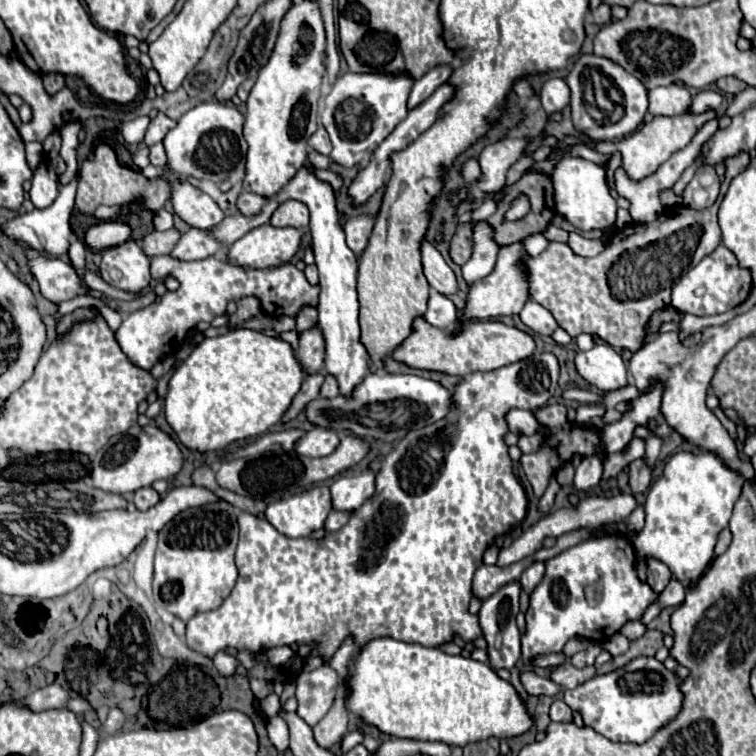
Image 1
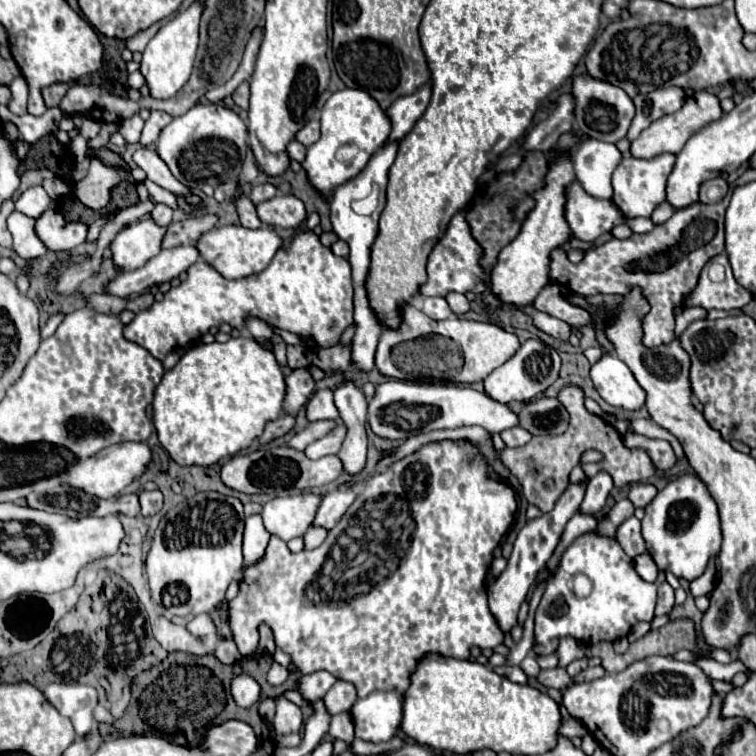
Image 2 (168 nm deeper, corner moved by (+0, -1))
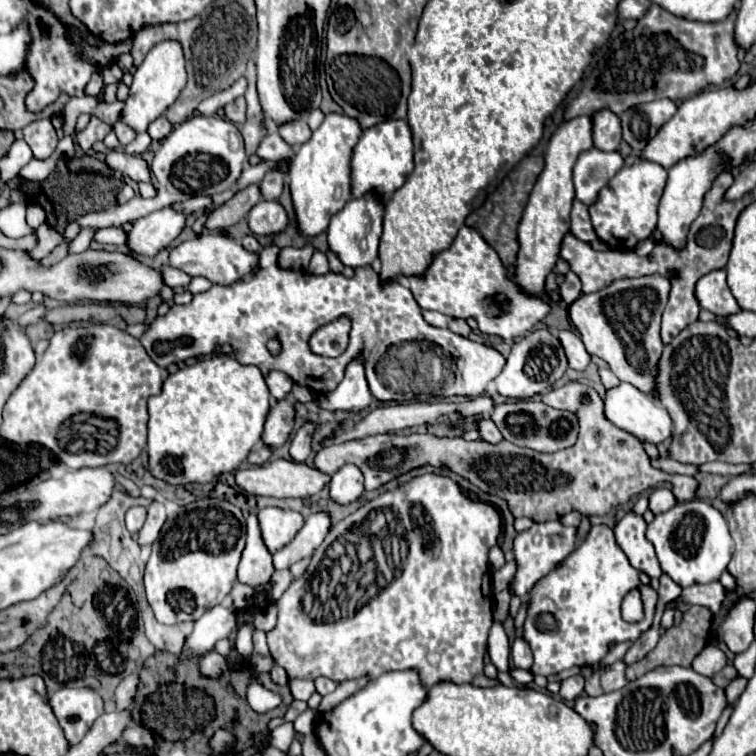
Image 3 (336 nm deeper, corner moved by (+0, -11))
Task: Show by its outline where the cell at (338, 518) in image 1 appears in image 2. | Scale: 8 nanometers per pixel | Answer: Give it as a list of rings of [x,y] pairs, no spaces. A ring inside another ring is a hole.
[[[311,525],[309,529],[307,529],[307,533],[305,533],[305,549],[315,549],[315,547],[319,547],[323,541],[325,541],[325,537],[327,537],[327,529],[323,529],[323,527],[319,527],[319,525]]]

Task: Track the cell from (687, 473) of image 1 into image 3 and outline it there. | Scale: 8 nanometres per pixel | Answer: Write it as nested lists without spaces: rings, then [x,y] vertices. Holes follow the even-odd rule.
[[[699,499],[677,503],[677,507],[657,515],[647,527],[647,539],[657,551],[663,573],[681,587],[717,581],[733,555],[733,539],[727,521],[713,505]]]

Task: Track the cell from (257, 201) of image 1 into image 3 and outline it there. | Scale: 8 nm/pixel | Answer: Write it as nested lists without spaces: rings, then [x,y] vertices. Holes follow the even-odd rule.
[[[279,169],[269,171],[265,175],[265,179],[261,181],[261,193],[263,193],[263,197],[269,199],[269,201],[277,199],[281,195],[281,191],[283,191],[283,183],[285,183],[285,171],[279,171]]]

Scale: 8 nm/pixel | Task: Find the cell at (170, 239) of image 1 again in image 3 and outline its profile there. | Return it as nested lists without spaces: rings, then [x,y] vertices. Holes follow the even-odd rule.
[[[257,183],[247,185],[245,189],[237,191],[233,199],[229,199],[227,203],[215,207],[209,213],[207,219],[207,229],[209,231],[219,231],[219,229],[227,229],[231,225],[235,225],[239,219],[245,219],[247,213],[251,211],[253,205],[257,205],[261,201],[261,189]]]

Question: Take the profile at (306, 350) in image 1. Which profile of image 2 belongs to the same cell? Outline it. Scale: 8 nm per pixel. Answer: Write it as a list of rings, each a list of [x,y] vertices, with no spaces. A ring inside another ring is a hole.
[[[301,367],[301,369],[293,369],[291,375],[287,375],[285,383],[287,383],[287,397],[283,407],[287,413],[295,415],[315,391],[315,379],[311,377],[309,367]]]

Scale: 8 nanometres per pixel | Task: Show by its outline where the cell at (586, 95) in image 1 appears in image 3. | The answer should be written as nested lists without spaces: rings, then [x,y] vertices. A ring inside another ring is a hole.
[[[611,111],[593,115],[593,143],[601,151],[615,151],[621,143],[621,123]]]

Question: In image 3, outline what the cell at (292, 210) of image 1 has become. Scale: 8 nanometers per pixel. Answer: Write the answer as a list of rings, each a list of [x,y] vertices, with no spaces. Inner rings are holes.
[[[259,201],[247,217],[249,229],[255,235],[269,235],[279,233],[287,225],[287,213],[277,201]]]

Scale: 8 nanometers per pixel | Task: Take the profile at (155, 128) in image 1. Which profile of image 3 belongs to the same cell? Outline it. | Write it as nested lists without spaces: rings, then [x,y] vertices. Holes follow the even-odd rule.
[[[159,117],[159,119],[155,119],[151,125],[149,125],[149,135],[151,135],[151,139],[153,141],[161,141],[161,139],[165,139],[169,133],[171,133],[171,129],[173,129],[173,125],[165,119],[165,117]]]

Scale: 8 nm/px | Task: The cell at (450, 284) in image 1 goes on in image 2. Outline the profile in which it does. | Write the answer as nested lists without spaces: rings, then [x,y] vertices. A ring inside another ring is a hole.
[[[449,291],[445,299],[447,299],[447,303],[449,303],[449,307],[451,307],[453,313],[465,313],[469,309],[469,301],[467,301],[467,297],[463,293]]]

